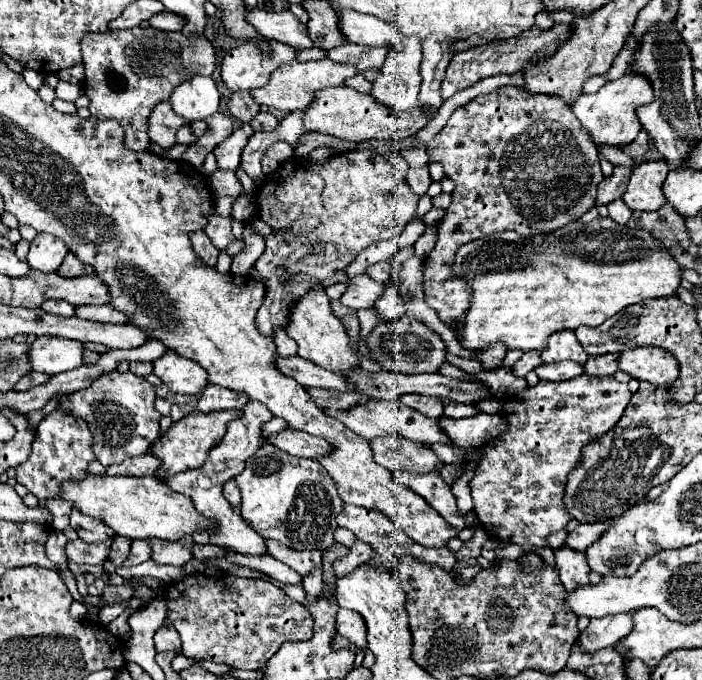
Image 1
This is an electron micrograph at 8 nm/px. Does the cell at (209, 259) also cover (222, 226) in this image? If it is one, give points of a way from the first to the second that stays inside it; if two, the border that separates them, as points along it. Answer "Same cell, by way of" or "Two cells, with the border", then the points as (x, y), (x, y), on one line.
Two cells, with the border (204, 230), (205, 234), (207, 234), (207, 236), (211, 239), (213, 246), (215, 246), (215, 248), (217, 248), (217, 250), (220, 251)

